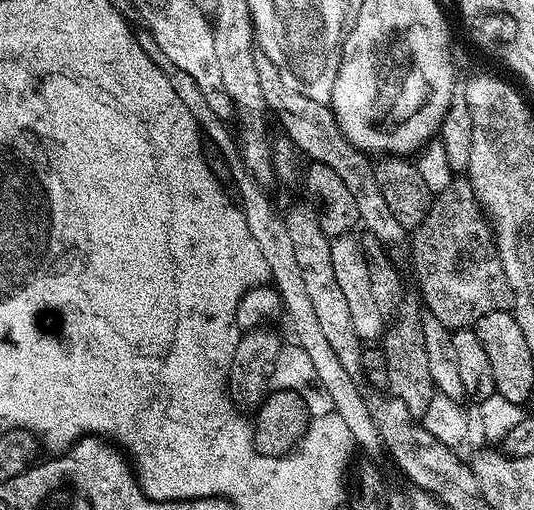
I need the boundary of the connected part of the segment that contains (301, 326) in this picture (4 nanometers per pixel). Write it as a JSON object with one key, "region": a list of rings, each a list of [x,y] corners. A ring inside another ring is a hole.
{"region":[[[141,31],[136,34],[136,39],[144,49],[145,55],[165,77],[169,79],[169,85],[175,90],[177,97],[184,102],[185,109],[192,113],[194,119],[199,124],[200,130],[204,136],[211,142],[215,143],[214,147],[218,154],[223,156],[229,163],[230,180],[236,183],[239,195],[237,194],[239,204],[245,213],[245,219],[248,222],[249,233],[257,239],[261,253],[265,255],[265,261],[269,264],[271,271],[272,284],[280,297],[281,304],[281,325],[279,331],[283,341],[288,346],[299,346],[308,353],[312,364],[316,366],[317,377],[325,386],[333,398],[333,405],[338,416],[343,418],[344,424],[348,426],[349,432],[352,433],[356,446],[360,452],[366,454],[366,458],[377,461],[384,456],[385,448],[383,446],[383,438],[377,431],[377,425],[373,422],[373,417],[370,416],[369,407],[364,401],[362,388],[358,380],[349,376],[345,368],[342,367],[341,361],[337,358],[337,353],[330,348],[329,341],[322,333],[321,324],[318,323],[317,313],[314,312],[314,306],[310,302],[309,293],[306,292],[305,280],[302,279],[302,270],[298,264],[297,257],[294,256],[294,246],[290,241],[289,231],[284,218],[277,215],[268,195],[264,188],[261,188],[253,181],[248,170],[245,169],[245,163],[241,161],[239,156],[238,142],[227,126],[226,120],[217,117],[217,113],[213,112],[206,102],[206,98],[202,95],[201,89],[197,86],[197,81],[186,73],[185,69],[181,69],[174,64],[172,60],[162,51],[161,45],[157,44],[156,38],[151,32]]]}

